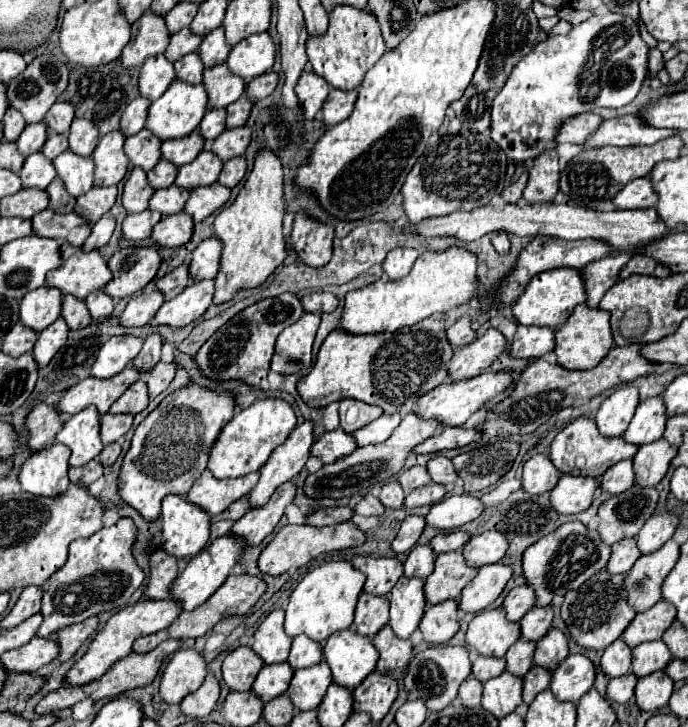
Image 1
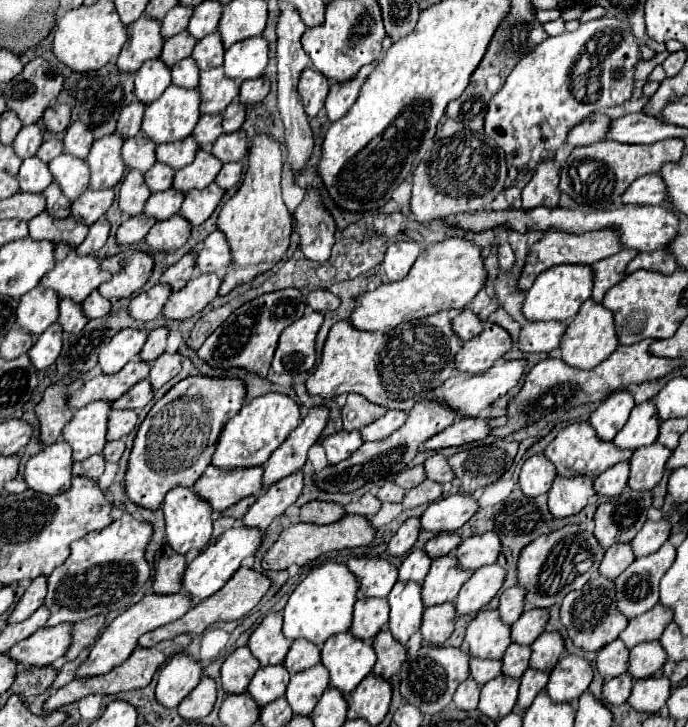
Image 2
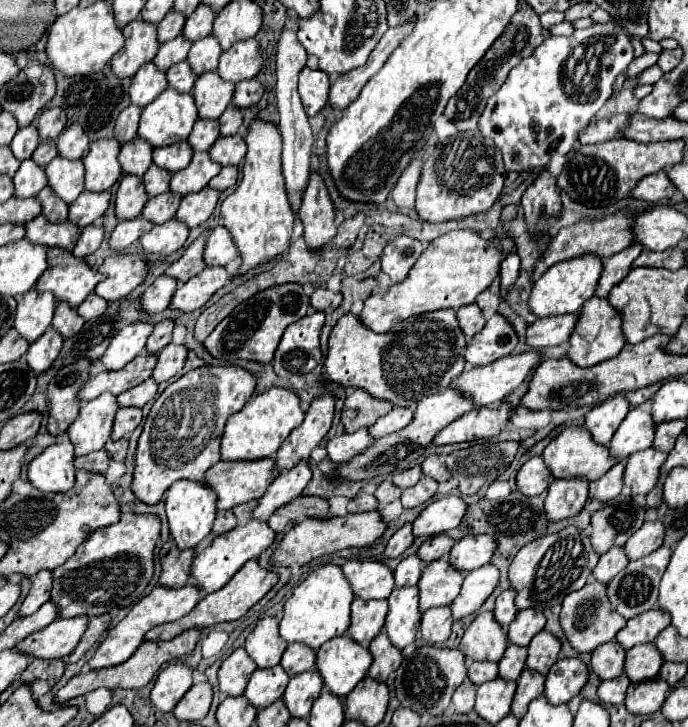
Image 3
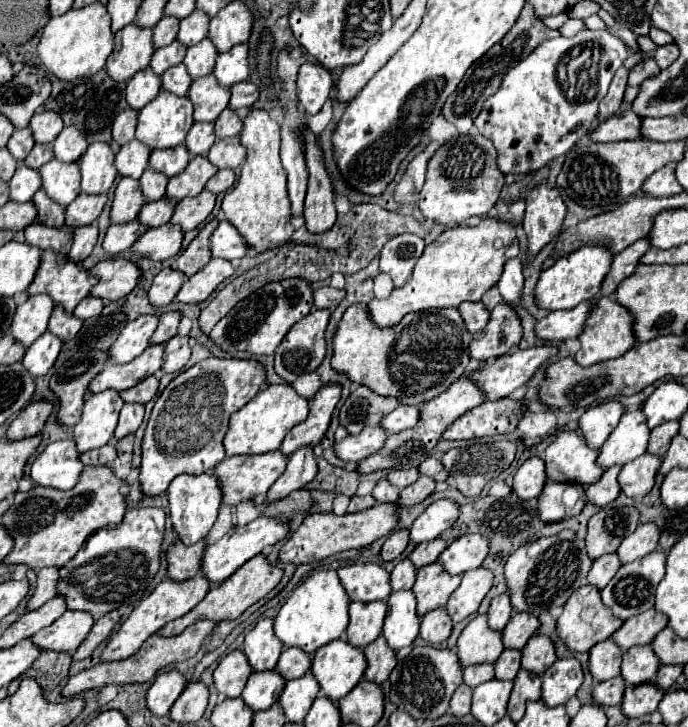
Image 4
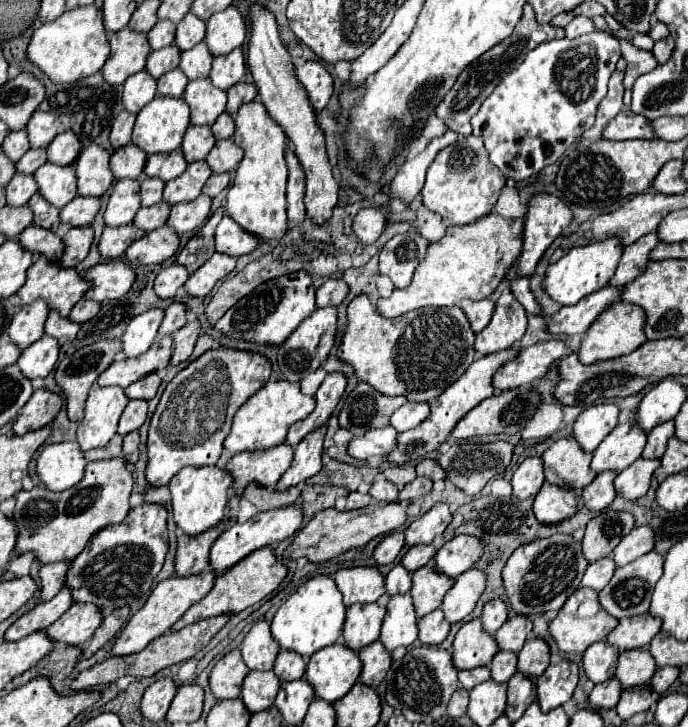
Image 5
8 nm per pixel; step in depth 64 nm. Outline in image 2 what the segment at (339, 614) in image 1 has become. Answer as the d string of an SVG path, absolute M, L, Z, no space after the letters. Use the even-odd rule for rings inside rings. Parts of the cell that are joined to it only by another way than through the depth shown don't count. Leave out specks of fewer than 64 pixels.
M328 562L314 568L290 594L284 608L284 636L288 640L306 638L318 648L334 634L346 632L352 622L352 606L356 602L356 578L348 572L346 564Z

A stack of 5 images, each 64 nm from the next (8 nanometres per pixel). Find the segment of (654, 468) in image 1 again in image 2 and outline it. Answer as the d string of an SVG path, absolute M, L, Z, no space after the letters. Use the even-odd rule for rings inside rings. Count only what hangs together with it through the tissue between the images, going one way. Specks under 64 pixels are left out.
M652 444L636 450L630 458L630 478L628 486L632 490L652 490L664 474L664 464L670 458L670 450L662 444Z

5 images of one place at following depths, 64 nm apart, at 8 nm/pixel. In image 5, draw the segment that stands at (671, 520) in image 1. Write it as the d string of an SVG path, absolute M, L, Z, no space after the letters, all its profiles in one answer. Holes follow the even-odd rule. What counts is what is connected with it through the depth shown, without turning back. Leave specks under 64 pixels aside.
M638 526L620 540L620 544L612 552L612 560L616 562L616 566L626 566L636 558L648 554L650 550L652 550L652 530L648 526Z

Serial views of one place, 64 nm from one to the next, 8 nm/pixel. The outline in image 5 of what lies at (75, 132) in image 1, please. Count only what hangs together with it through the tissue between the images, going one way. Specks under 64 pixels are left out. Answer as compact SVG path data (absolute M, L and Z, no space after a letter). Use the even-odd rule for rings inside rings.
M60 132L46 148L46 152L48 152L50 164L70 166L80 152L80 142L76 140L76 136L72 136L72 132Z

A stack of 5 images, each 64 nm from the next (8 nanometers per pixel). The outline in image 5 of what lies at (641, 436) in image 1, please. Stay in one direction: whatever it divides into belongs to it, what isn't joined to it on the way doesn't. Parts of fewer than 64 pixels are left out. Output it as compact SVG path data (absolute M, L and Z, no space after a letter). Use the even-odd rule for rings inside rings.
M630 416L624 424L616 426L610 436L594 450L590 470L600 472L616 472L620 474L634 460L640 458L644 448L646 434L634 424L634 416Z

